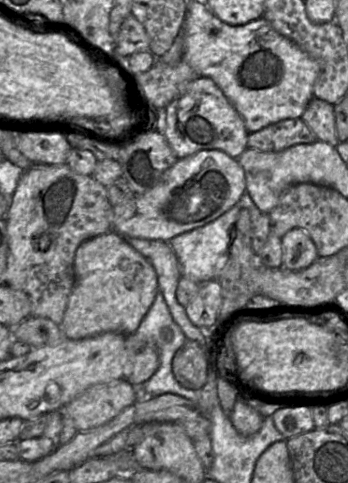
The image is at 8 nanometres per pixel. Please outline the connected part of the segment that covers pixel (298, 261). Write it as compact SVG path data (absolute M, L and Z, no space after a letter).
M300 228L289 230L281 240L282 266L284 269L291 271L303 270L319 258L314 242Z

